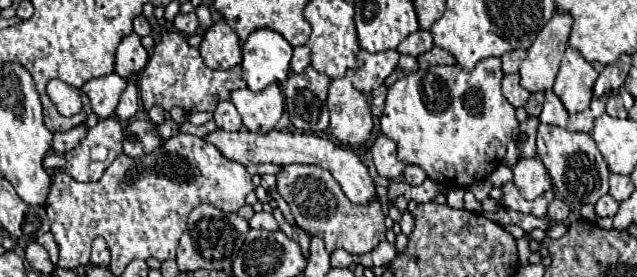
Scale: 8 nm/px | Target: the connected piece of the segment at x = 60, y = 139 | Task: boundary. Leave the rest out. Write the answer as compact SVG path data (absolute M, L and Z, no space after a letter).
M80 124L78 128L70 128L70 132L56 132L54 140L52 140L52 150L56 154L66 154L68 150L72 150L72 148L76 148L80 144L86 130L88 130L88 126Z

